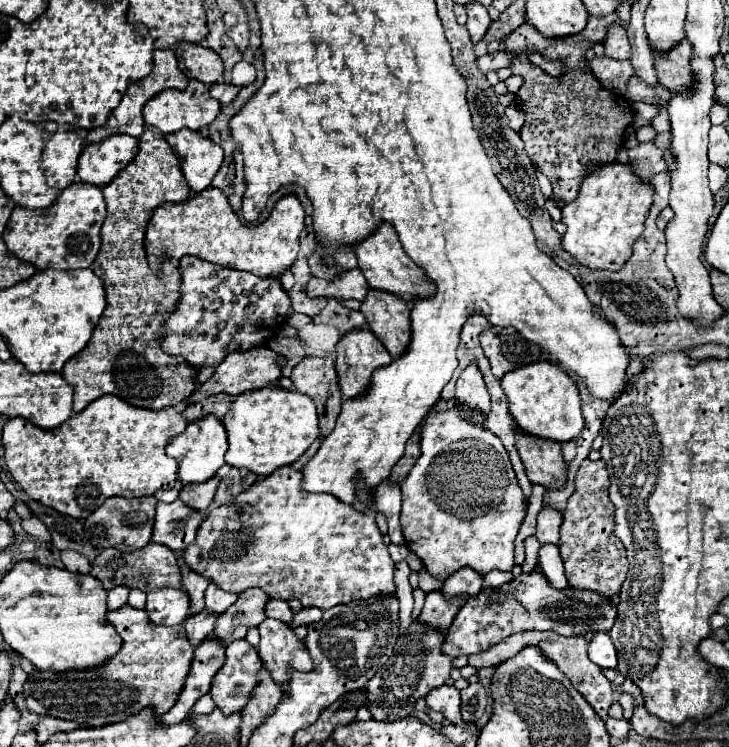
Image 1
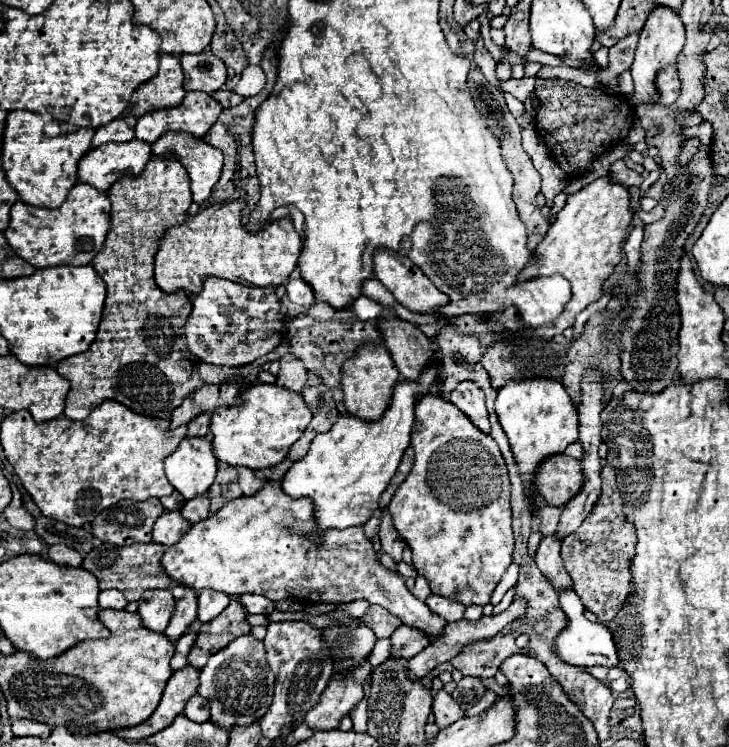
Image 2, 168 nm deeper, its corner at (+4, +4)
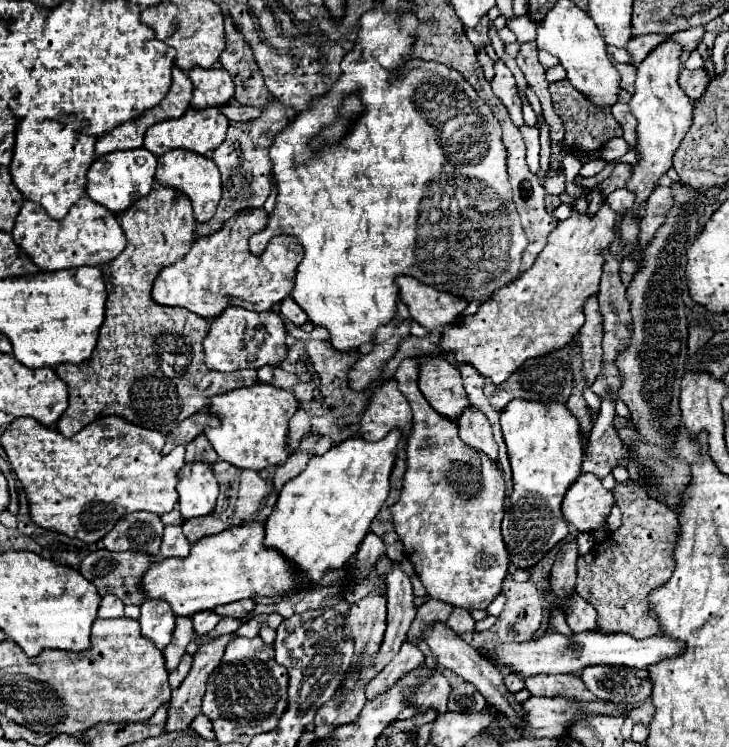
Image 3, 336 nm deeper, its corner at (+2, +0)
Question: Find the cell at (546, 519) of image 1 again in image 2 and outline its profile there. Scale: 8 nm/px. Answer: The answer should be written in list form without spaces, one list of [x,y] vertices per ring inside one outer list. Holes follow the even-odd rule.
[[[544,535],[534,553],[534,561],[540,567],[540,571],[548,577],[548,581],[554,585],[554,589],[572,587],[572,579],[566,573],[560,559],[560,539],[556,539],[554,535]]]

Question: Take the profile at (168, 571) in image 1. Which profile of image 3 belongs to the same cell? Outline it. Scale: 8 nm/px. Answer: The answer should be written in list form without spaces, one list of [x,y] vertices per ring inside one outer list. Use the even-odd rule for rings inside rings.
[[[98,549],[94,553],[90,553],[88,557],[84,557],[82,565],[80,565],[80,573],[98,587],[100,597],[112,593],[118,599],[124,601],[124,605],[142,605],[146,601],[146,595],[140,591],[140,579],[144,575],[144,571],[152,565],[152,557],[140,551],[124,551],[124,553],[112,553],[106,549]]]

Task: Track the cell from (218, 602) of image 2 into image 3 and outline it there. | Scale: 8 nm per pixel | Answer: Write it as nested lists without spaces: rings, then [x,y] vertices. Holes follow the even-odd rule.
[[[200,611],[198,615],[192,615],[192,627],[198,635],[210,633],[218,625],[220,617],[214,615],[214,611]]]

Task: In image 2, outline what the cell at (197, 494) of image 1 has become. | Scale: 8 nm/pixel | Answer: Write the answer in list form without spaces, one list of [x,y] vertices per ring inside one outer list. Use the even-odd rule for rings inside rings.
[[[200,495],[200,499],[188,499],[188,501],[184,501],[180,513],[190,523],[198,523],[198,521],[202,521],[202,519],[206,519],[210,515],[208,509],[210,509],[208,495]]]

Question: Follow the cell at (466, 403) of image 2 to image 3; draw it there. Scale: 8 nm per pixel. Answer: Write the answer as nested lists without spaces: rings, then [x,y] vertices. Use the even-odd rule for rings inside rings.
[[[470,407],[458,419],[458,431],[460,431],[460,439],[468,447],[472,447],[474,451],[480,451],[480,453],[488,455],[488,459],[492,459],[494,463],[498,463],[498,445],[492,439],[490,423],[488,423],[488,419],[476,407]]]

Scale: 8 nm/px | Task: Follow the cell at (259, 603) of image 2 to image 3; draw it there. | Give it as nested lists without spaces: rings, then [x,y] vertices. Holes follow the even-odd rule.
[[[244,599],[244,601],[234,601],[222,607],[214,607],[214,613],[220,617],[234,617],[234,619],[242,619],[246,615],[250,615],[254,609],[254,601],[252,599]]]

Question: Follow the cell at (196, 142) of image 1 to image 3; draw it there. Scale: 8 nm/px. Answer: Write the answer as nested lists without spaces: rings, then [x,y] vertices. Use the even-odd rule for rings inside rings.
[[[168,151],[168,155],[158,157],[156,181],[162,187],[170,187],[170,189],[184,193],[192,203],[194,219],[198,223],[206,223],[214,217],[216,207],[220,203],[220,171],[212,159],[202,157],[202,155],[194,155],[192,151]]]

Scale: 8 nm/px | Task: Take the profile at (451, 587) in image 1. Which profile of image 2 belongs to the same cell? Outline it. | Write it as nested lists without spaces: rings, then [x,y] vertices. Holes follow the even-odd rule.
[[[430,595],[430,597],[426,599],[426,605],[428,605],[432,611],[436,611],[436,615],[442,615],[448,623],[450,623],[450,621],[460,621],[460,619],[464,617],[464,611],[466,611],[464,605],[456,603],[454,599],[446,599],[446,597],[442,597],[442,595]]]

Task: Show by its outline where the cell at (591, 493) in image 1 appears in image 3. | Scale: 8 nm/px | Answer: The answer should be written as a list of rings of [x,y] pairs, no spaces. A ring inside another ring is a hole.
[[[636,483],[618,485],[614,497],[624,507],[624,525],[610,533],[606,541],[578,559],[576,593],[598,611],[598,627],[606,633],[626,633],[634,639],[646,639],[662,633],[658,617],[650,611],[648,593],[666,583],[674,571],[674,535],[678,535],[678,517],[666,505],[650,499]]]

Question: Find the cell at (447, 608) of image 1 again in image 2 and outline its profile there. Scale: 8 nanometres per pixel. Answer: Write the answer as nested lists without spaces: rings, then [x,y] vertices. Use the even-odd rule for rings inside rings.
[[[400,625],[390,639],[392,639],[390,653],[396,657],[412,657],[414,653],[420,653],[424,647],[430,645],[428,637],[420,635],[416,627],[404,627],[404,625]]]

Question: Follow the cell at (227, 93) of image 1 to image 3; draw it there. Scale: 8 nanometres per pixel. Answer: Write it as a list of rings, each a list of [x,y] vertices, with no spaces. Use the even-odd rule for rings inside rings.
[[[234,103],[222,107],[220,111],[222,111],[230,121],[240,121],[240,123],[254,121],[254,119],[258,119],[258,115],[262,113],[262,111],[256,109],[256,107],[244,107],[244,105],[234,105]]]

